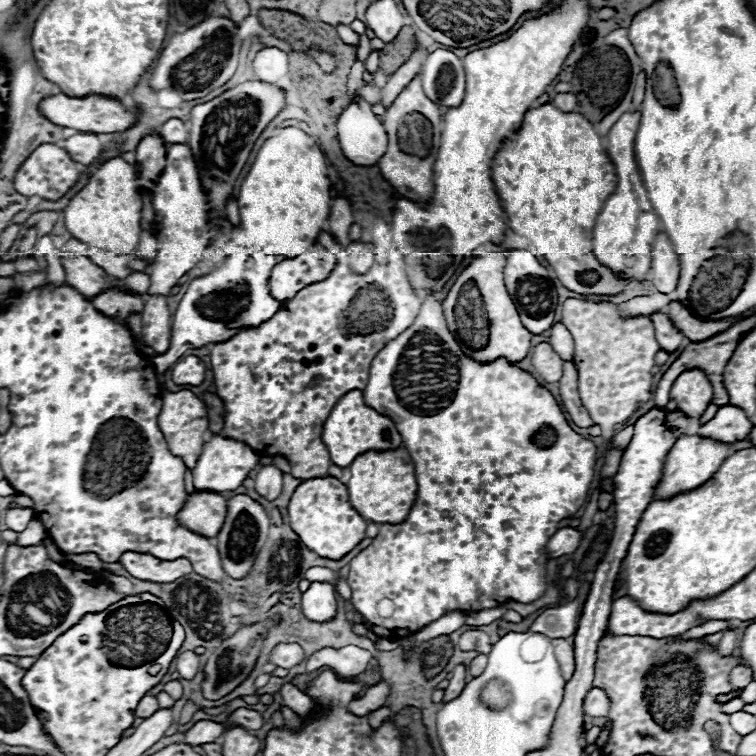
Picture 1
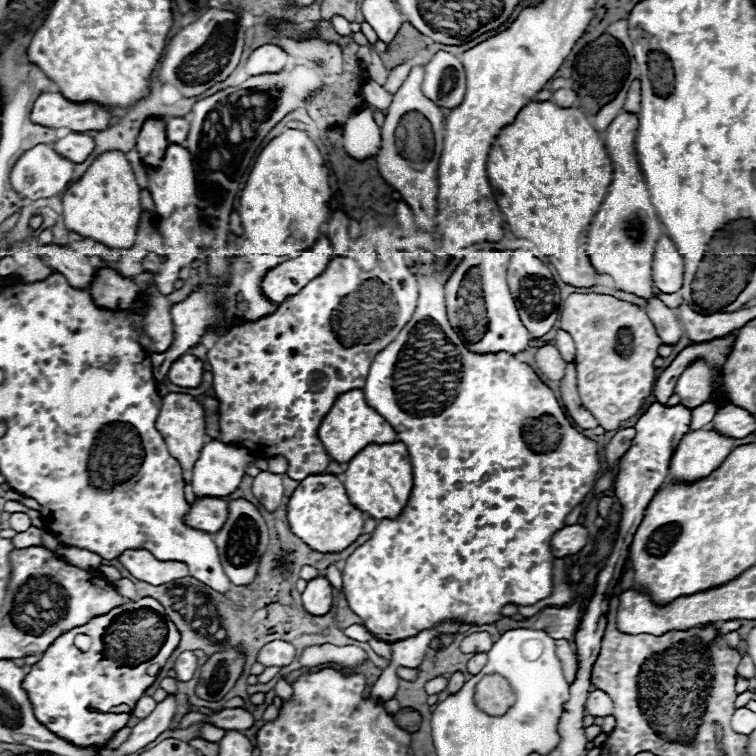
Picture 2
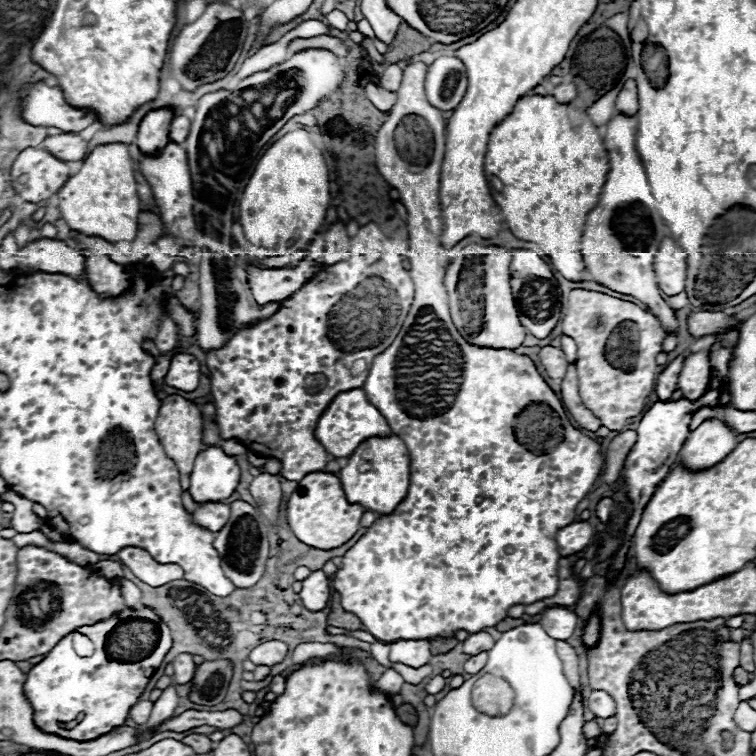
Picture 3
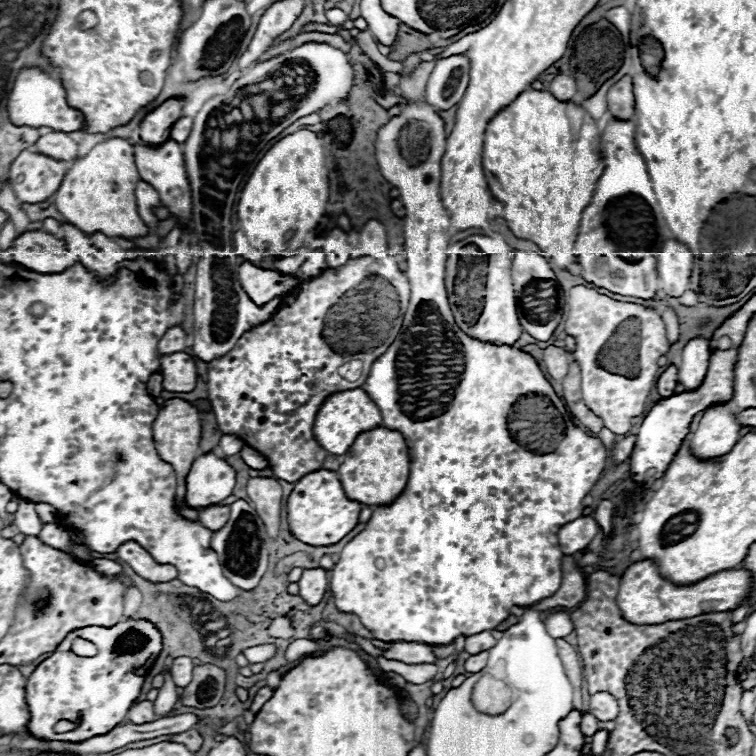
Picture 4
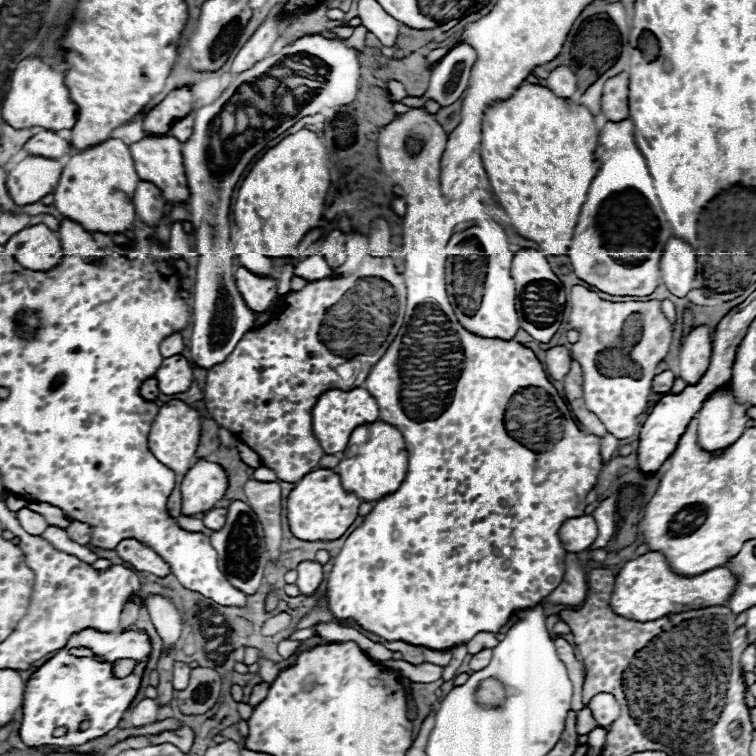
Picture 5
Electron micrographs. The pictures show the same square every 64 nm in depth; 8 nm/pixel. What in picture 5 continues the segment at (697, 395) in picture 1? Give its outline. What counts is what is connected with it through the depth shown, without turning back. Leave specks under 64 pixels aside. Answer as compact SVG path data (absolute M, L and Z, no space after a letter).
M700 326L688 334L680 350L680 368L676 376L680 376L688 386L698 384L704 372L708 370L712 356L712 334L706 326Z

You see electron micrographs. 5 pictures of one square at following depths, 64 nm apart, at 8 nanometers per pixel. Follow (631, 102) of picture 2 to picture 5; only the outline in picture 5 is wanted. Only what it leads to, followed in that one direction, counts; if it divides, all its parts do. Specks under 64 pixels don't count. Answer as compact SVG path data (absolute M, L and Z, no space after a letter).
M622 72L622 74L610 78L604 84L602 112L612 122L620 122L620 120L626 120L630 116L630 110L628 110L628 80L630 80L628 72Z

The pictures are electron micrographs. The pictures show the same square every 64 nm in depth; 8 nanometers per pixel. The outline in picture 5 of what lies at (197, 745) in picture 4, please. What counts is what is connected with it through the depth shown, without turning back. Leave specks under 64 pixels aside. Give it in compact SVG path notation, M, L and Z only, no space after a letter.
M180 728L176 732L162 732L160 736L148 736L152 744L162 744L162 742L168 742L168 744L174 744L178 746L182 752L190 752L192 744L194 744L194 732L190 728Z

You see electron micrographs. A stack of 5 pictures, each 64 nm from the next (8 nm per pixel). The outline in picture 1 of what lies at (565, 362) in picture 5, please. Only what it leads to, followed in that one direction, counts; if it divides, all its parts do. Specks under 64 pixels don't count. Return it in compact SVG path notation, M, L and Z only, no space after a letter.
M542 342L532 348L532 366L536 374L546 382L558 382L562 378L562 358L552 350L550 344Z

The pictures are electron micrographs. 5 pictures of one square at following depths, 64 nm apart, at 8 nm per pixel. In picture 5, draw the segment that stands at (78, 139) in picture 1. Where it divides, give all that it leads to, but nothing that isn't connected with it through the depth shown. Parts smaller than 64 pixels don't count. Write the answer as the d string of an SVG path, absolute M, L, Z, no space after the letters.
M46 130L46 132L40 132L40 134L32 136L26 142L24 150L28 154L34 154L34 156L52 156L52 158L62 158L66 154L72 154L70 142L64 140L62 136L58 136L52 130Z

